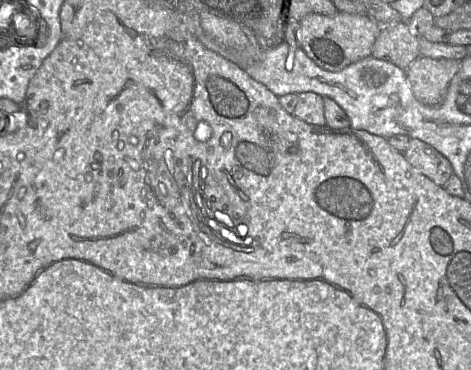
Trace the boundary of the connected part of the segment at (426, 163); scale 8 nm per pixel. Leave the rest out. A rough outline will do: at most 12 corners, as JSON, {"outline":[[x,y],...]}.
{"outline":[[411,138],[403,155],[440,187],[453,174],[448,159]]}

